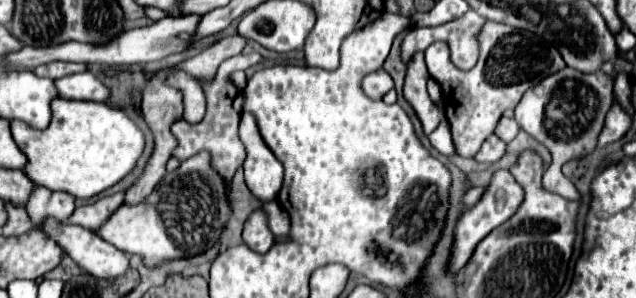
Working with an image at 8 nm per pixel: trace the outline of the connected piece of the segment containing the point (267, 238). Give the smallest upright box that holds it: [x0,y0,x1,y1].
[244,212,274,254]

